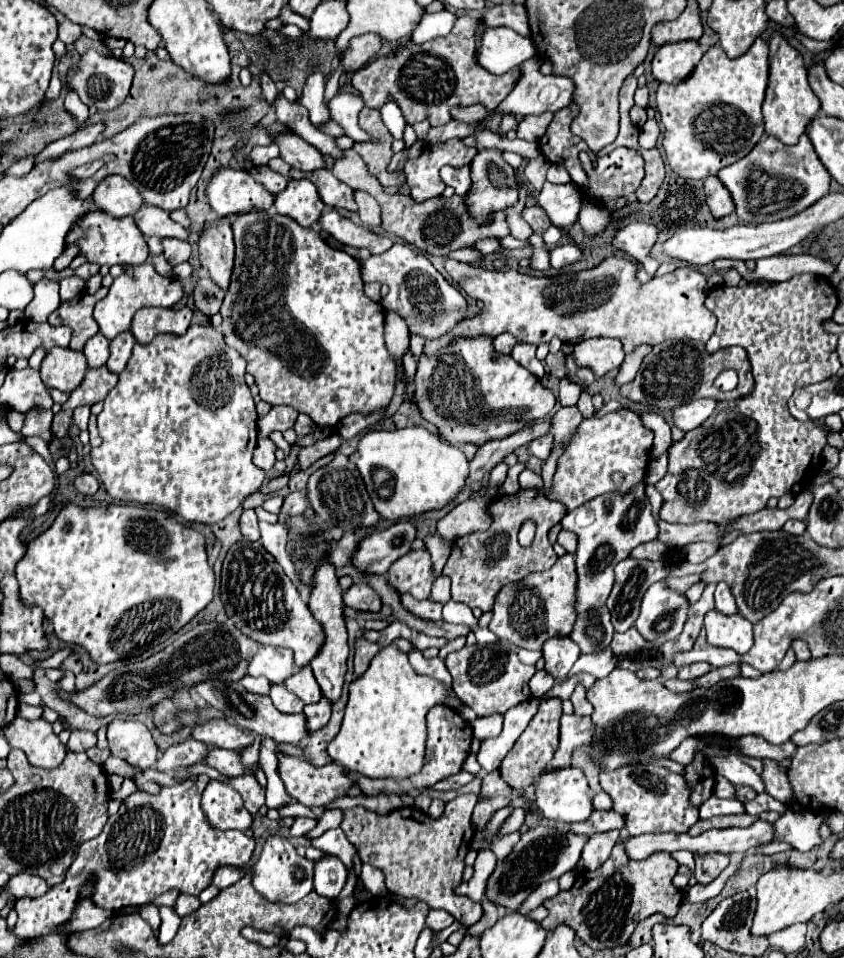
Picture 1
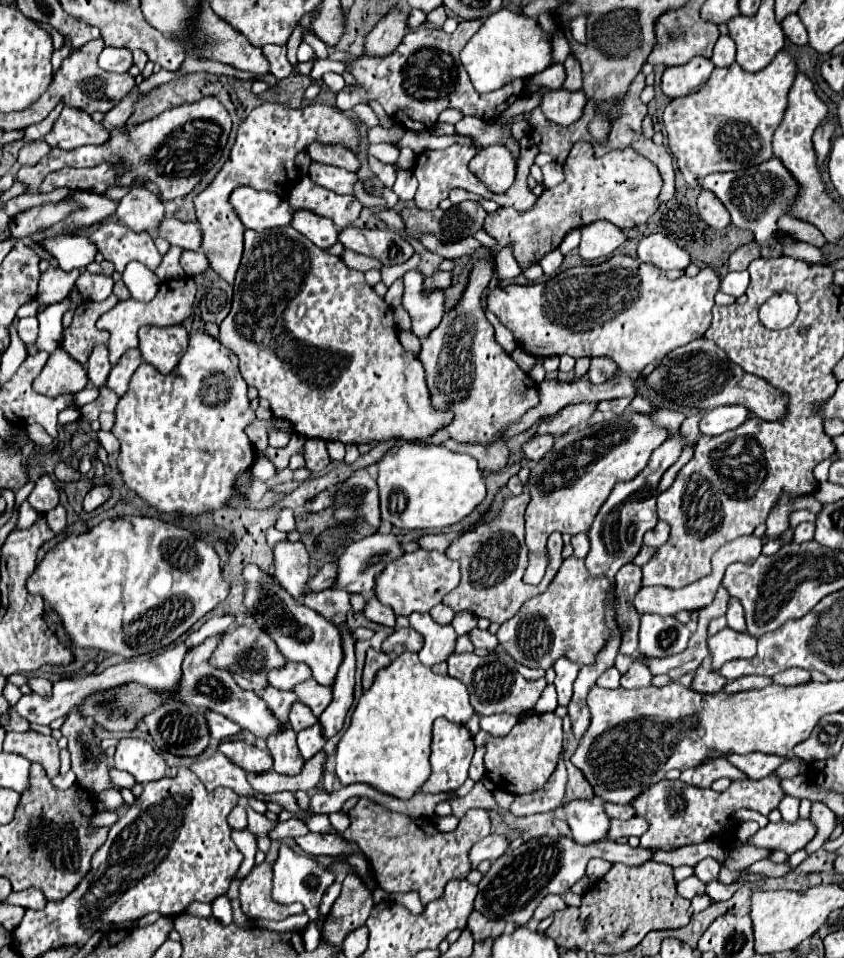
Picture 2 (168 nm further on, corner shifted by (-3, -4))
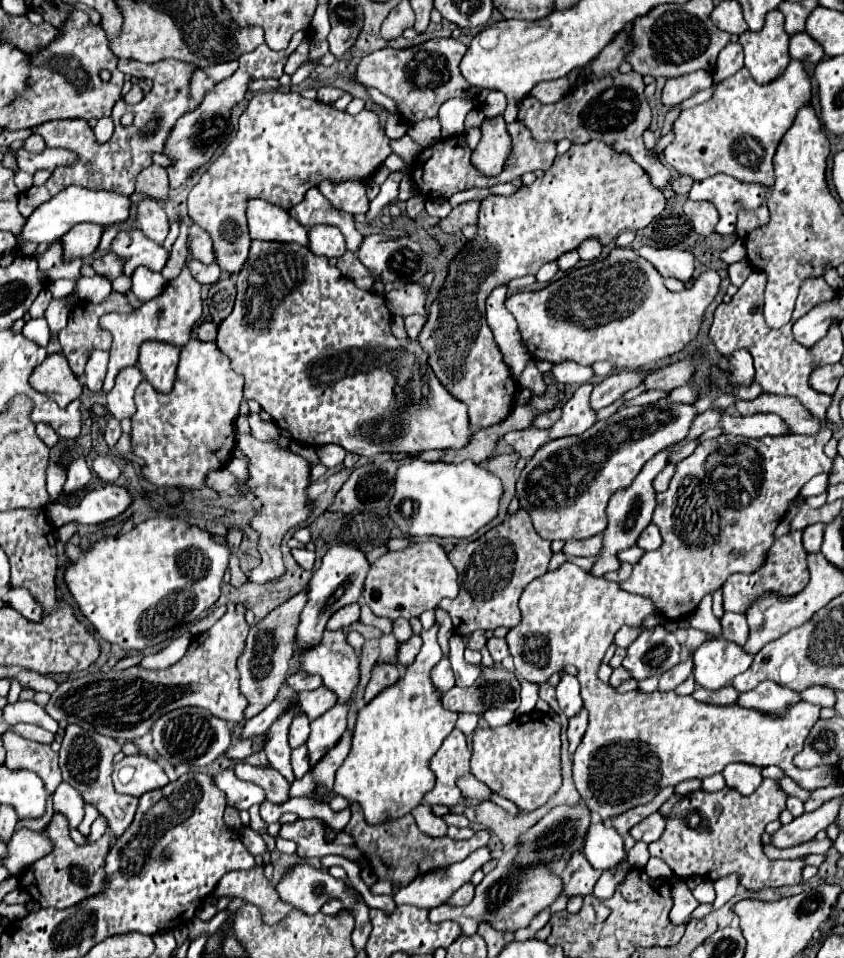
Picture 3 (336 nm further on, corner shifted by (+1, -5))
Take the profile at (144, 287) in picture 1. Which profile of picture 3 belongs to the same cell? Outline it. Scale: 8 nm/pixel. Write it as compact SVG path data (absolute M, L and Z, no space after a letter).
M188 268L180 272L178 278L170 280L164 288L164 292L150 302L142 304L140 308L134 308L130 314L104 314L100 318L100 328L108 330L114 336L112 348L110 348L110 362L108 362L108 374L102 386L102 392L108 392L114 386L116 374L138 362L138 348L146 340L158 340L158 342L170 342L176 346L184 346L190 338L192 326L202 316L202 300L200 300L200 284L190 276Z

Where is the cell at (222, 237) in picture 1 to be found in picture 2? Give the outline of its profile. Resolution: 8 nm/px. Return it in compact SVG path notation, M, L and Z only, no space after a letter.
M278 101L276 103L262 103L260 107L252 109L250 115L240 123L238 137L236 137L236 143L234 143L234 147L230 151L230 157L222 165L222 169L218 171L218 175L214 177L214 181L204 191L200 191L194 197L196 219L198 219L200 229L204 233L202 251L210 259L212 271L218 273L222 279L226 279L228 283L234 283L234 277L236 277L236 271L238 271L238 265L240 265L240 259L242 259L244 231L246 231L246 227L242 227L242 221L238 219L234 207L230 205L230 191L234 191L240 185L246 185L246 187L252 187L252 189L258 189L258 191L272 191L272 193L278 193L278 195L286 195L286 189L290 193L290 189L294 187L294 183L298 179L298 177L290 175L290 171L298 171L298 167L294 163L296 155L302 153L302 151L306 151L306 147L310 143L314 143L314 141L322 143L322 145L342 145L348 151L358 153L358 145L360 145L358 119L348 117L348 115L340 113L338 109L322 105L322 103L310 103L306 107L296 107L296 109L288 107L286 103L278 103Z

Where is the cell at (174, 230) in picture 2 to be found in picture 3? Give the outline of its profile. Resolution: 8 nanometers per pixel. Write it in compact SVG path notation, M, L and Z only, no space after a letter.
M192 224L188 228L188 240L190 240L190 252L196 260L204 262L204 264L210 264L214 262L214 254L212 254L212 240L210 236L198 228L196 224Z

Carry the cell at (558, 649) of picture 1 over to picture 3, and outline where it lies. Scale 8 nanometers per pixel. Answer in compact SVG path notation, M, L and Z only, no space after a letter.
M562 672L560 674L560 682L556 684L556 698L558 704L562 708L562 712L570 718L578 712L578 708L582 708L582 698L580 698L580 684L576 680L576 676Z

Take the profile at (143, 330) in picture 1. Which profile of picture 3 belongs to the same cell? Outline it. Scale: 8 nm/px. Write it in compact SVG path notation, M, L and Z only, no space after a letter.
M146 342L140 346L138 366L144 378L160 392L170 392L176 376L180 348L166 342Z

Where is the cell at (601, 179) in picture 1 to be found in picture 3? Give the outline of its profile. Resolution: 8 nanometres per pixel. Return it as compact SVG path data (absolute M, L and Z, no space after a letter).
M590 140L586 144L572 144L564 156L558 156L554 164L544 172L542 178L536 178L534 184L522 186L522 190L512 196L488 196L480 206L478 234L470 240L452 264L448 278L432 302L428 310L428 322L424 324L418 342L422 350L428 354L428 364L442 382L442 386L460 402L468 406L470 426L474 430L500 424L508 418L516 404L516 396L520 394L520 382L510 374L504 364L502 352L486 324L484 302L486 296L498 286L506 284L514 278L536 274L538 268L550 260L556 260L560 254L578 248L578 244L590 236L596 236L602 244L612 242L624 230L642 230L666 208L666 198L660 188L656 188L646 176L646 172L622 152L612 150L608 144L600 140Z

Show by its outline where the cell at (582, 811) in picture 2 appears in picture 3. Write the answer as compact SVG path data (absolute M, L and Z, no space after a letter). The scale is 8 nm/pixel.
M604 822L590 824L582 852L588 858L588 862L600 870L610 870L626 858L620 834L612 826L606 826Z

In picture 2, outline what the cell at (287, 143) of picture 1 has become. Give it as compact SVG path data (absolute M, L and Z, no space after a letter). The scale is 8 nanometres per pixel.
M310 163L310 179L320 187L336 191L338 195L354 195L354 183L358 181L358 175L338 167Z

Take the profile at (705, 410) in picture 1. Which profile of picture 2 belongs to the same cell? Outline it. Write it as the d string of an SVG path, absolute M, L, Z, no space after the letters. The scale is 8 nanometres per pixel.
M724 405L708 411L700 421L700 433L702 435L722 435L726 431L732 431L734 427L740 427L752 413L742 405Z

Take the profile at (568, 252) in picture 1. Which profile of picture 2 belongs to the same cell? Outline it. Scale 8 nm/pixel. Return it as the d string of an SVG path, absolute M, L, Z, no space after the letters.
M554 249L554 251L550 251L550 255L546 255L546 259L540 261L540 267L544 269L546 275L552 275L560 267L562 259L564 259L564 255L558 249Z

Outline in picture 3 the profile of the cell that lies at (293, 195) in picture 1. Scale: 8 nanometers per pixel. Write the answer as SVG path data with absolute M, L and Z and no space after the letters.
M314 226L308 230L308 248L314 254L322 254L328 258L340 258L346 252L344 236L334 226Z

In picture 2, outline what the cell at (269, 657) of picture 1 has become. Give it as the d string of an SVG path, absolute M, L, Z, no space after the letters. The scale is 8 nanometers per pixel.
M286 663L282 669L268 671L268 681L276 689L294 689L298 683L304 683L312 677L310 667L304 663Z

